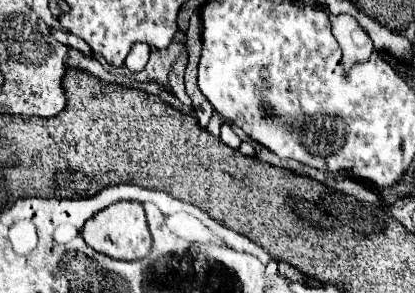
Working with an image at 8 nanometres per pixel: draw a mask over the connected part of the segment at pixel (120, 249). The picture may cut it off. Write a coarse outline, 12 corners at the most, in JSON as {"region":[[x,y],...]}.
{"region":[[119,201],[83,225],[91,249],[135,261],[151,251],[143,205]]}

